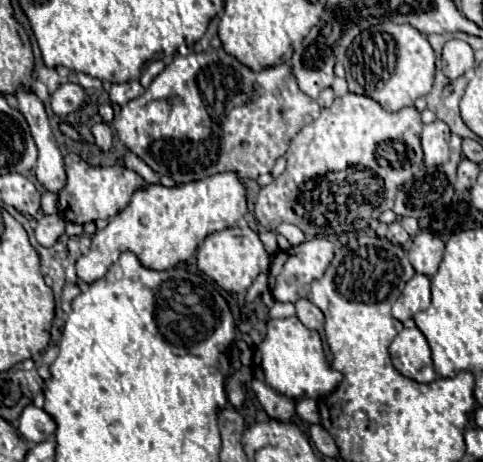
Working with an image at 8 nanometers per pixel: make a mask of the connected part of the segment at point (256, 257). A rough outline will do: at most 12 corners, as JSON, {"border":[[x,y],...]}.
{"border":[[222,230],[196,264],[226,292],[244,294],[270,256],[256,232]]}

